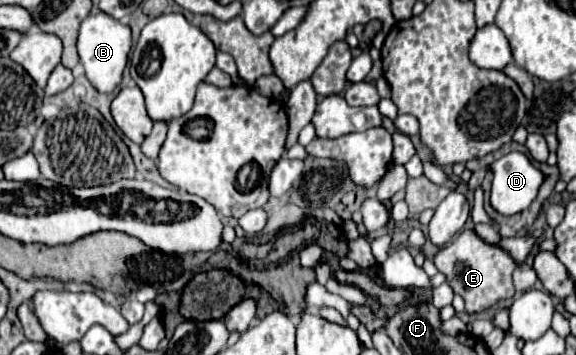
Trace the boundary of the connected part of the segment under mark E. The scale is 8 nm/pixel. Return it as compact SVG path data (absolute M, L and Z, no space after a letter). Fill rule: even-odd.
M473 230L459 232L449 244L445 244L433 258L439 272L445 274L447 284L465 300L467 314L479 314L493 308L497 302L515 296L511 274L515 270L513 258L499 246L483 242Z

